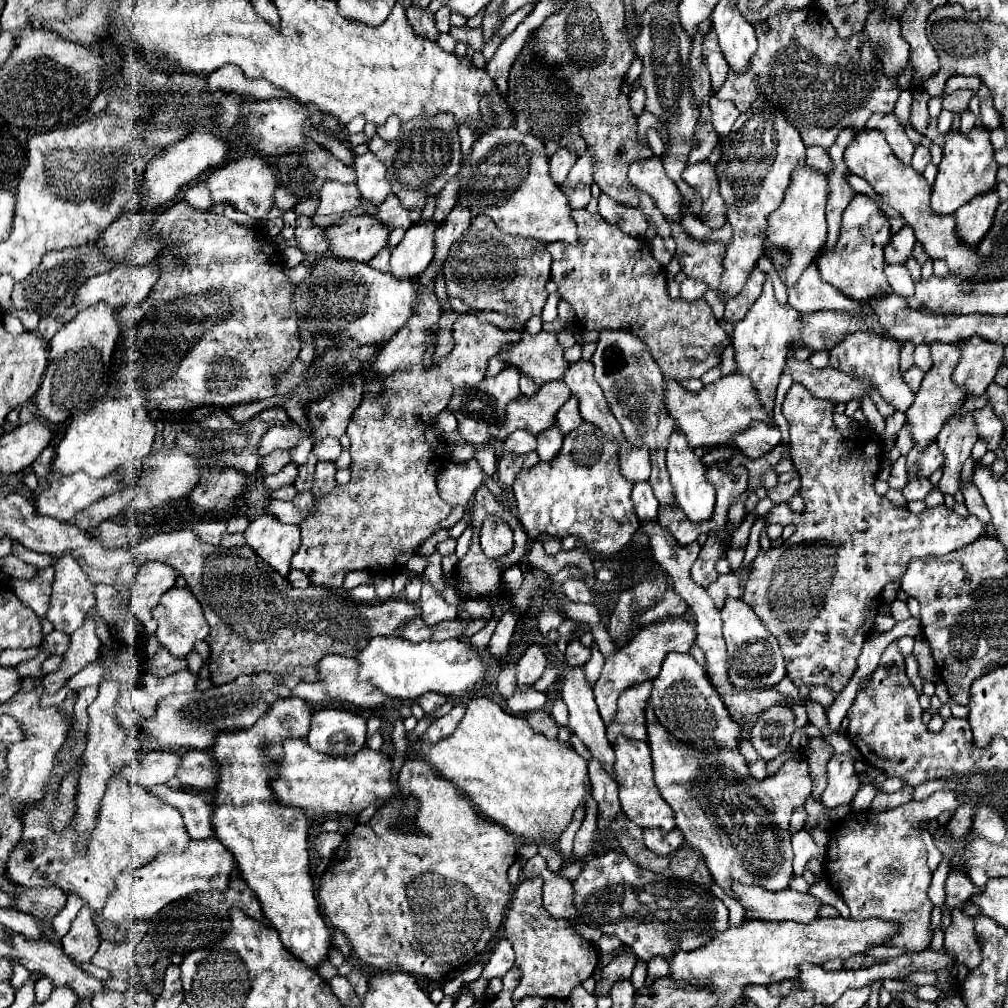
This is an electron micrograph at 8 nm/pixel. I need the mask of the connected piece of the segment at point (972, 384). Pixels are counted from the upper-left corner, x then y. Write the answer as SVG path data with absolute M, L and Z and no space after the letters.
M971 337L961 341L961 359L955 367L953 381L965 387L967 395L981 395L993 383L993 377L1003 361L1003 347L985 341L983 337Z

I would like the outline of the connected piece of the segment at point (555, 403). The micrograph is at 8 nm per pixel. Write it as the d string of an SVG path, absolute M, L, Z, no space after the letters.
M551 381L541 385L533 397L521 395L517 401L511 401L505 409L505 421L493 429L495 441L505 441L513 431L525 429L533 435L549 429L555 423L557 409L571 397L571 391L565 383Z

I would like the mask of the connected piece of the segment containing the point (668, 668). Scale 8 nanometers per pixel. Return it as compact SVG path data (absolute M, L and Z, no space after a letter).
M667 655L661 673L653 679L651 705L661 725L669 729L669 733L673 733L673 737L679 741L685 741L687 745L693 745L695 741L707 741L715 749L739 749L739 725L729 717L719 693L713 689L711 681L691 655Z

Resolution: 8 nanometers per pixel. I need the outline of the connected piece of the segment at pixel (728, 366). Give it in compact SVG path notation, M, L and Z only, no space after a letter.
M733 344L729 345L723 352L721 358L721 375L725 377L725 375L731 375L733 371L735 371L735 359L734 359L735 351L733 349Z

